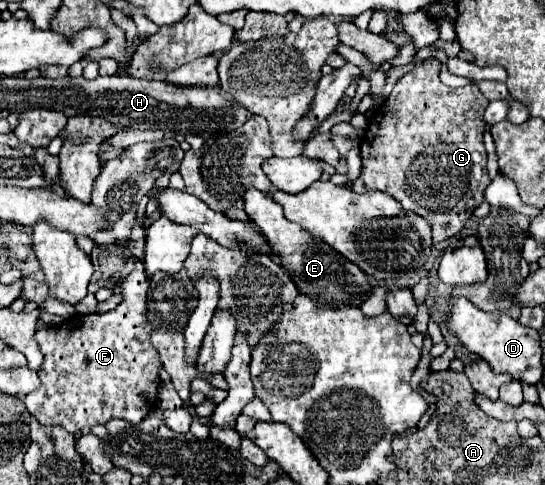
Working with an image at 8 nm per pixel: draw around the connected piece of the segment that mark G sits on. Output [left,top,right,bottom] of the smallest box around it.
[353,58,491,242]

